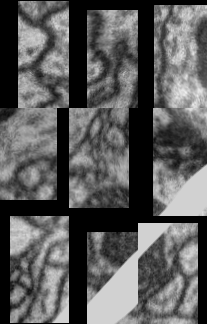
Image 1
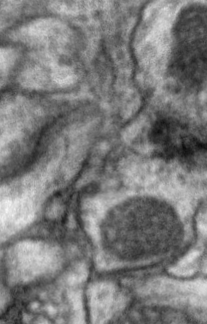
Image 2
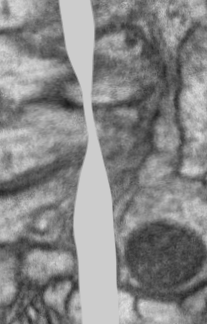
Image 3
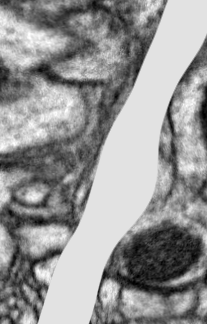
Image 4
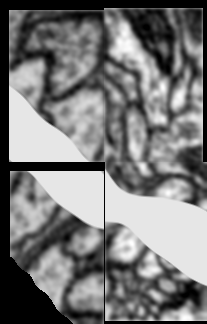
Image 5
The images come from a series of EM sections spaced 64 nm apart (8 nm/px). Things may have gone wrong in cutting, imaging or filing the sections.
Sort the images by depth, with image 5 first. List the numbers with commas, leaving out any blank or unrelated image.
5, 4, 3, 2, 1

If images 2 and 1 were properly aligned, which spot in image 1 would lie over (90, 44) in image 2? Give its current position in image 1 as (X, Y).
(130, 39)

